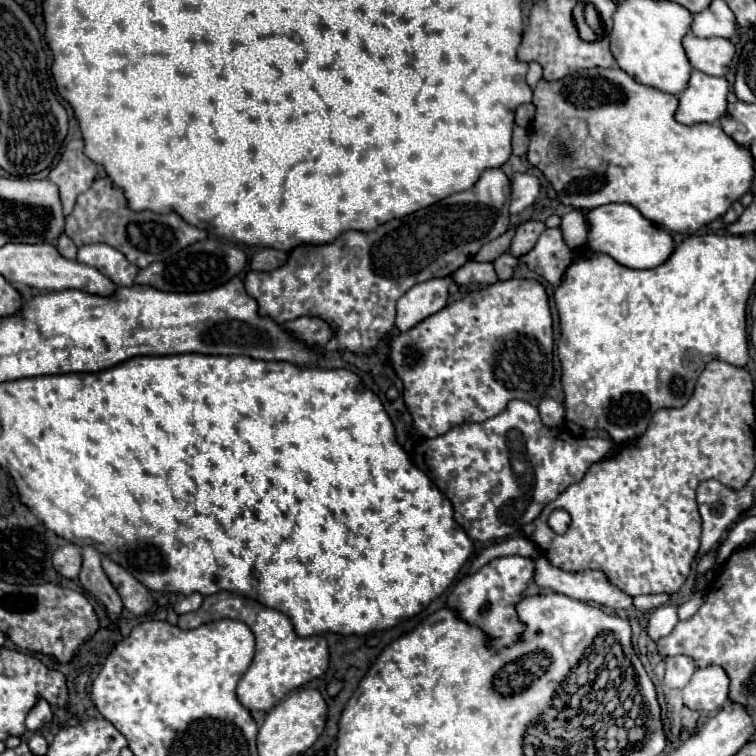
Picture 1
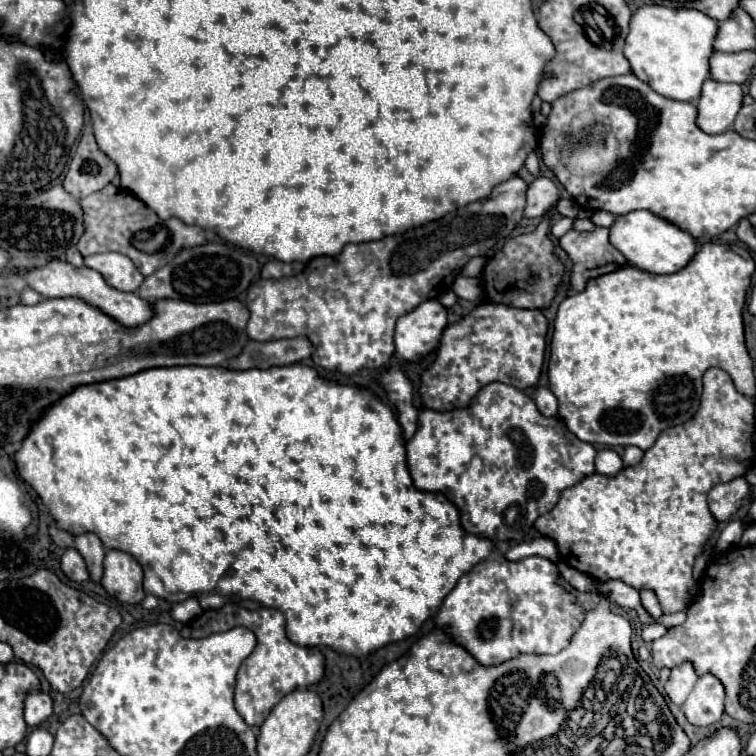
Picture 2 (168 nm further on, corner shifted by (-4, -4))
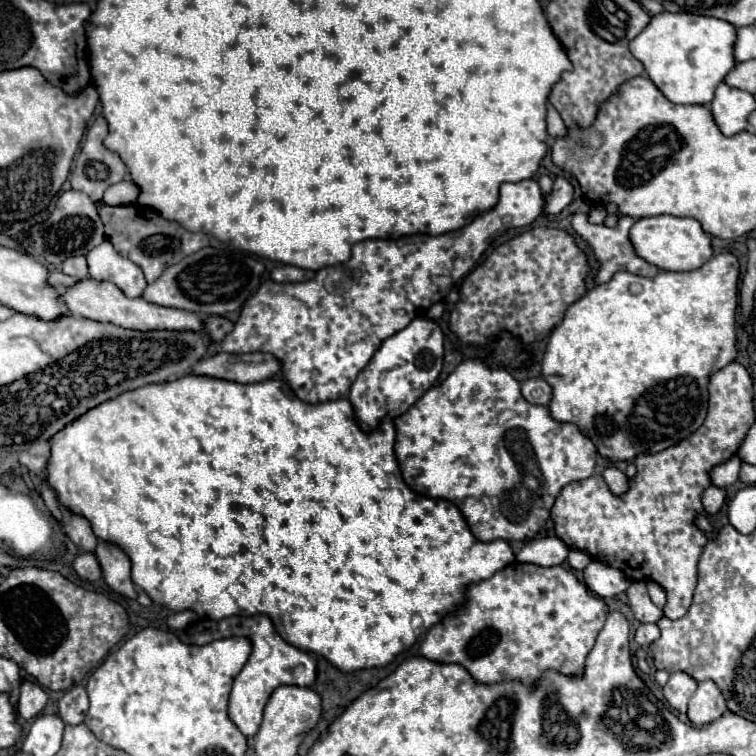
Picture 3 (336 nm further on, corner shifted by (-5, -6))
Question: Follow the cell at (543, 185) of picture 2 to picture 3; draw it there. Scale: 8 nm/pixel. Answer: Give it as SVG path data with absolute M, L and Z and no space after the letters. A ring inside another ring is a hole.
M558 177L554 181L554 191L544 199L546 199L544 213L562 213L574 199L574 185L568 179Z

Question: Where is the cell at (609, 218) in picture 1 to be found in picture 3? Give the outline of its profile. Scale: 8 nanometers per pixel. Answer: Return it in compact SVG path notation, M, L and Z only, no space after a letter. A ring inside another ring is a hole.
M672 215L644 217L634 223L630 239L638 255L666 271L692 271L702 267L702 263L706 263L714 255L710 235L702 229L702 225L696 219L680 219Z

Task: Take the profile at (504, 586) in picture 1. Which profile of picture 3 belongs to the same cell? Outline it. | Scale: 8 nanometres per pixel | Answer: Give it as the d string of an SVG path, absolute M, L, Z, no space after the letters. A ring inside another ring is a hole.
M516 561L506 565L490 579L470 585L466 593L466 605L448 615L442 623L438 623L438 627L432 627L426 633L418 653L436 663L458 663L472 675L476 683L482 685L518 681L530 689L536 689L540 675L548 669L560 671L566 677L582 675L584 661L594 647L596 635L604 627L606 615L606 601L580 583L570 567L540 567Z

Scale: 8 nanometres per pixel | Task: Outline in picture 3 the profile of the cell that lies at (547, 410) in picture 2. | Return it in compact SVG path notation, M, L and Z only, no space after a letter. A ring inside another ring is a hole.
M532 377L522 383L522 397L534 405L546 407L550 403L550 393L552 393L552 389L542 377Z

